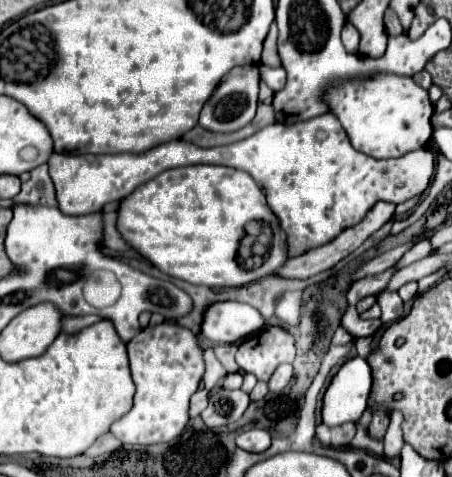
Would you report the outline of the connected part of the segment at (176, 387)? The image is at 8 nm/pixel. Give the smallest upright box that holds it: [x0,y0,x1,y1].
[110,320,204,444]

